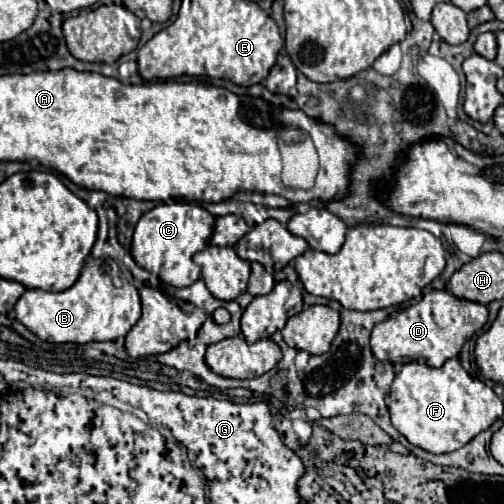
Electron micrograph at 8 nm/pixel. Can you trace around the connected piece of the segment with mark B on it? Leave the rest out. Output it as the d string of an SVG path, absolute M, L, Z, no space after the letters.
M88 257L82 275L70 289L60 293L26 289L14 307L16 319L42 341L50 343L90 343L124 337L140 319L140 295L128 281L116 287L112 277L120 277L114 259Z

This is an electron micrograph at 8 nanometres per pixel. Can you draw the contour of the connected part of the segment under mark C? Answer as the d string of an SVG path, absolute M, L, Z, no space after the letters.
M188 201L160 203L140 217L134 229L132 257L140 267L144 267L148 273L156 275L164 283L174 287L190 287L194 281L200 279L202 271L194 263L194 255L208 247L212 231L214 215L210 215L204 207Z

